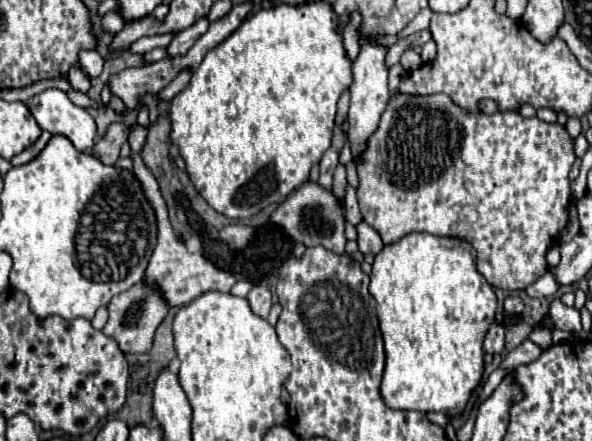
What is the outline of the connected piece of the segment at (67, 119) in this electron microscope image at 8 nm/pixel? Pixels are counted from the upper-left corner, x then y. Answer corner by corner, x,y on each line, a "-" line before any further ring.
44,90
30,100
30,112
42,130
66,136
78,150
94,148
96,122
80,106
72,104
62,90

